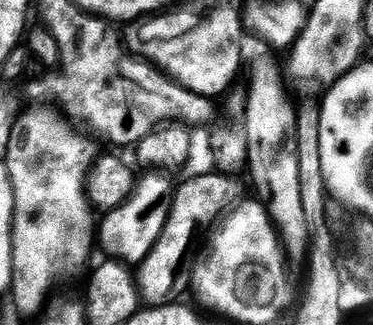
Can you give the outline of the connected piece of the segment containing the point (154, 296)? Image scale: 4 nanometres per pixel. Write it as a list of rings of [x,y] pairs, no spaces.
[[[216,171],[208,172],[176,186],[171,211],[163,227],[163,235],[159,235],[155,247],[151,247],[147,259],[143,259],[136,270],[137,292],[140,293],[146,306],[168,305],[174,300],[173,292],[177,289],[181,268],[184,267],[185,260],[193,249],[193,240],[196,239],[197,232],[207,228],[213,220],[216,222],[238,200],[236,185],[238,182],[234,178]]]

